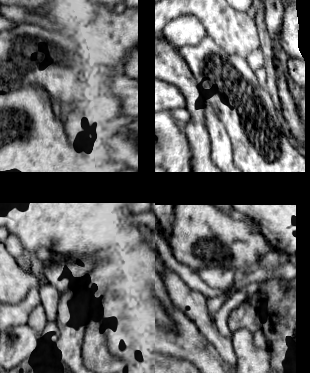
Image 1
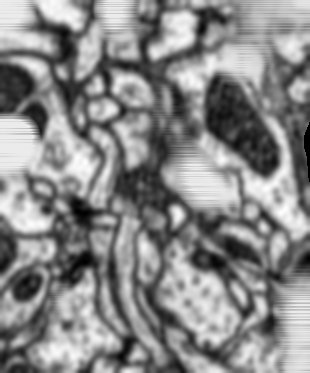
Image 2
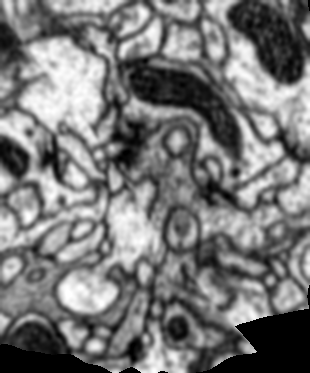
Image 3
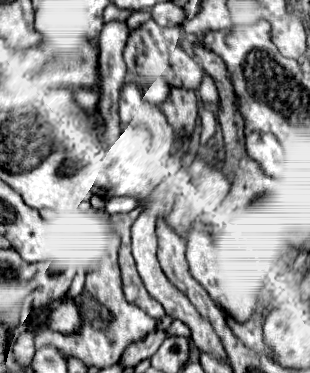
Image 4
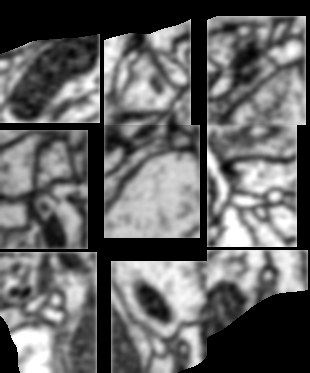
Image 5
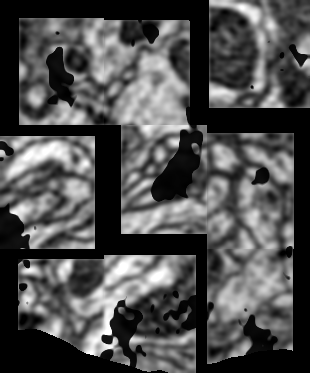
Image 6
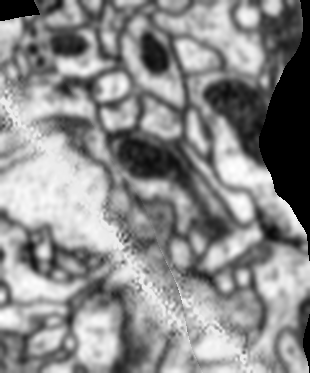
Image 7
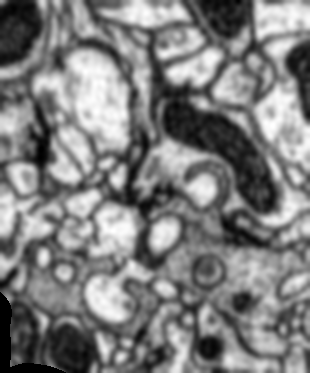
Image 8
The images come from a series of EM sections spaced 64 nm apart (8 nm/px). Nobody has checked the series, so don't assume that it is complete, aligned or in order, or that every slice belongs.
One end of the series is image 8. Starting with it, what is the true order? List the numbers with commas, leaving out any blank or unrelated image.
8, 3, 7, 5, 1, 6, 4, 2

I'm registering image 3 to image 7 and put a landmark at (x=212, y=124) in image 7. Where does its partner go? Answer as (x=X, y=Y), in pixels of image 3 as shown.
(x=230, y=44)

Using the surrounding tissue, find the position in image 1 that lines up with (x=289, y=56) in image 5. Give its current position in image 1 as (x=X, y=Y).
(x=204, y=341)

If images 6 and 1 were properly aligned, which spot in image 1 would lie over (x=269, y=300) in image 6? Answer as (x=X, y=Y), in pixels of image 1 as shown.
(x=232, y=3)

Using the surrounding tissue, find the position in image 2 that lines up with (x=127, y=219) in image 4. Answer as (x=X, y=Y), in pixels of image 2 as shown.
(x=108, y=237)

